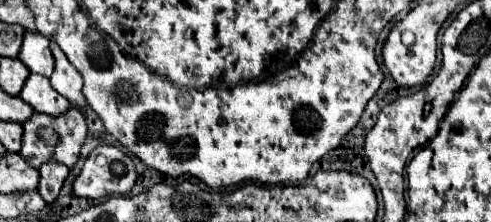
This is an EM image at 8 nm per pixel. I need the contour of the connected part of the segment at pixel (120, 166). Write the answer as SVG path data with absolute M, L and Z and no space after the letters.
M113 145L93 149L73 183L79 197L103 199L111 195L127 195L137 181L133 159Z

